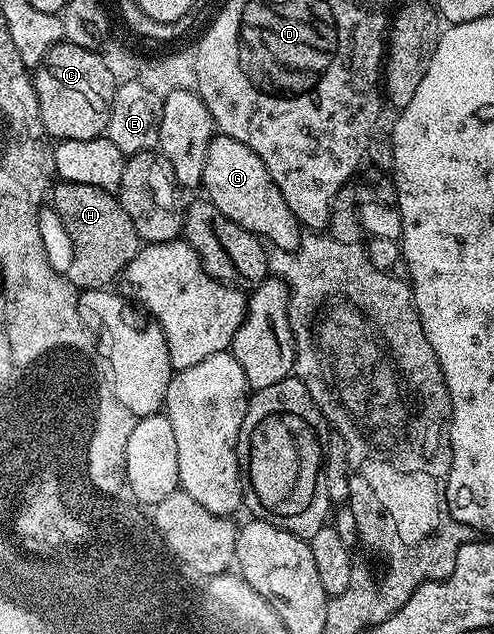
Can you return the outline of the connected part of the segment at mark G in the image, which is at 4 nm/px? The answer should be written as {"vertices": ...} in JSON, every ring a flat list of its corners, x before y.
{"vertices":[[216,133,211,139,209,152,205,156,202,189,207,190,206,201,221,208,221,212,225,212,233,224,241,224,241,228,255,234,264,243,272,247,275,245,276,251,294,252,302,244,304,227,300,226,297,216,289,212,289,204,285,204,281,188,273,184,269,168,261,164,261,156,257,156,253,148,241,144,241,140,233,140,221,133]]}

